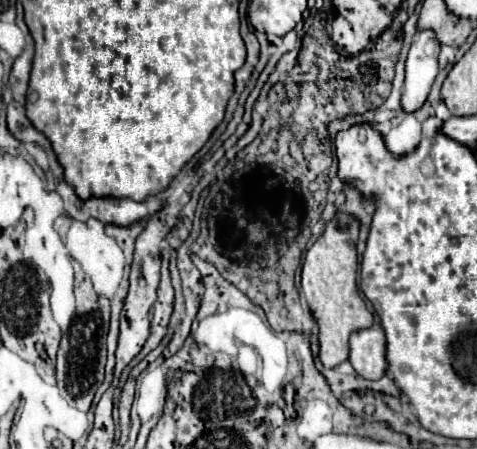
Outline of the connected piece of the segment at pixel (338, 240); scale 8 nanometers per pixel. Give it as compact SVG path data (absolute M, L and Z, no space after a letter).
M335 213L335 219L331 219L323 231L323 235L315 241L315 245L307 251L303 271L301 271L301 289L305 293L305 299L309 303L309 309L319 325L319 359L323 367L331 369L339 363L343 363L349 357L349 335L359 329L367 329L373 323L373 315L367 311L365 301L357 289L357 237L359 237L359 221L349 213Z

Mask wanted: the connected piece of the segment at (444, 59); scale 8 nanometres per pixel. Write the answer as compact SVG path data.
M442 45L438 62L441 69L445 68L450 63L454 64L456 62L454 49L449 46Z

